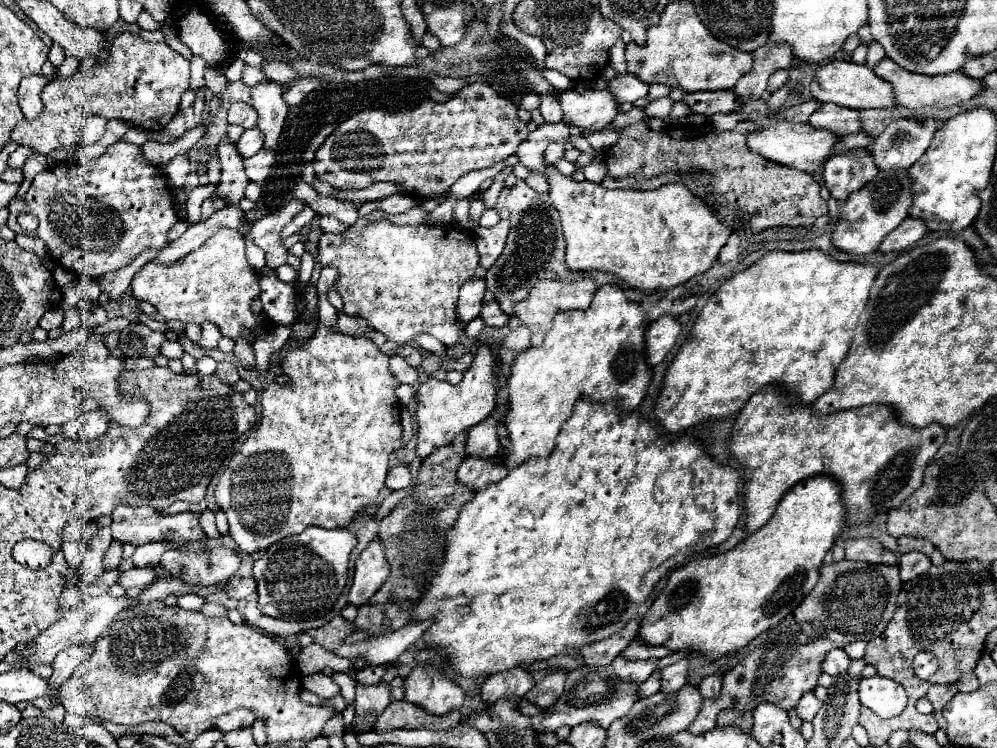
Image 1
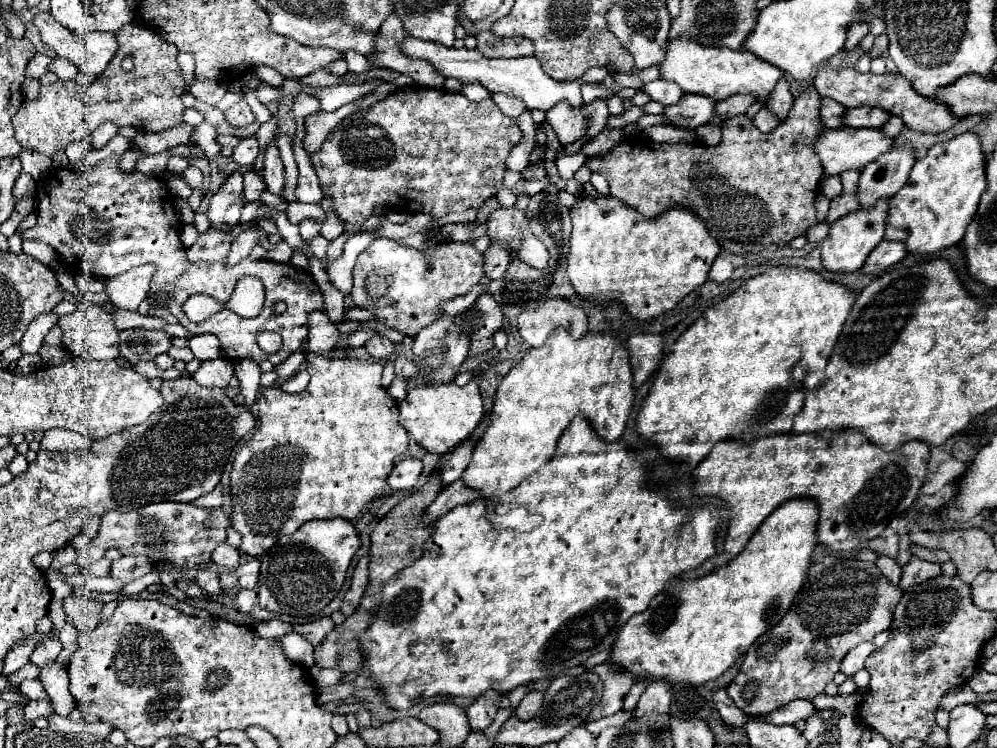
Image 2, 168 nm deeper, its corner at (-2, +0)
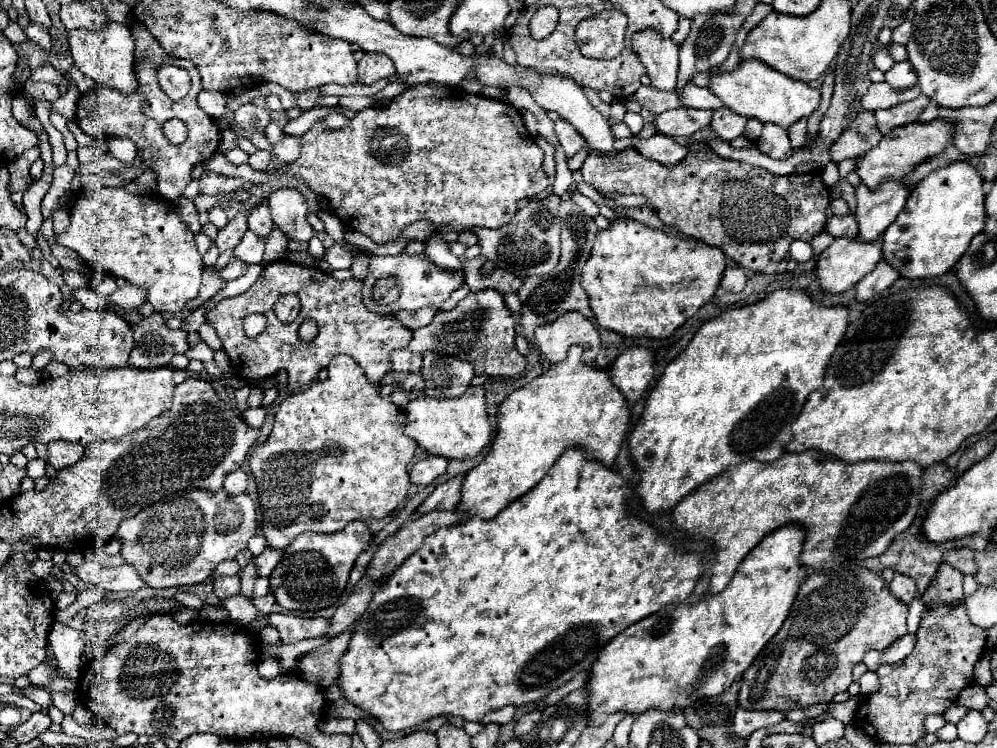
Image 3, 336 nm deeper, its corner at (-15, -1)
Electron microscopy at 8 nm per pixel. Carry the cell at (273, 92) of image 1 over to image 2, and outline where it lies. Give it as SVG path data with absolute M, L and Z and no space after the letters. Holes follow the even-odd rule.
M268 142L264 152L264 182L270 192L282 194L284 190L284 166L280 160L278 146L274 142Z

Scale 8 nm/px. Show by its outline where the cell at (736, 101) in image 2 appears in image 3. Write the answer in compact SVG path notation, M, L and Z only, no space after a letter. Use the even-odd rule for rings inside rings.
M723 107L723 109L713 111L711 129L713 129L713 135L715 135L715 137L731 143L731 141L737 139L739 135L743 135L745 123L747 123L745 117L739 117L739 115L733 113L731 109Z

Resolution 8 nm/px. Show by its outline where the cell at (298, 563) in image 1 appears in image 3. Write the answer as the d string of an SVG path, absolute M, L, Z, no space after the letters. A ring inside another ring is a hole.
M353 521L343 531L333 535L303 533L297 537L297 541L293 541L293 545L283 549L283 557L269 577L271 593L287 611L319 611L331 607L341 599L355 559L369 545L371 531L363 521Z

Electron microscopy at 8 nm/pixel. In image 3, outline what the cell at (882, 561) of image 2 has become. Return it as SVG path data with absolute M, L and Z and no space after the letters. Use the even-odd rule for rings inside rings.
M895 573L891 585L889 585L889 591L893 593L893 597L897 597L901 603L909 605L915 597L917 597L917 589L915 589L915 583L909 581L909 577L899 577L899 573Z

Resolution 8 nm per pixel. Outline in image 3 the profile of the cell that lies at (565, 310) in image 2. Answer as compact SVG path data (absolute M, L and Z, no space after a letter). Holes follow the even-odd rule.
M575 311L565 313L559 321L553 321L553 325L535 329L535 341L551 365L561 363L571 345L581 345L585 349L581 357L583 363L595 361L599 353L599 333L595 325Z

